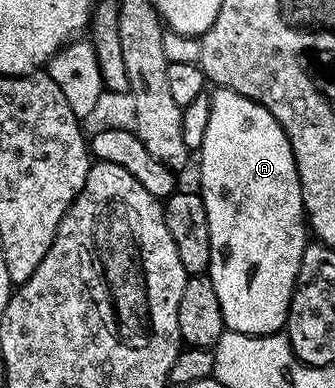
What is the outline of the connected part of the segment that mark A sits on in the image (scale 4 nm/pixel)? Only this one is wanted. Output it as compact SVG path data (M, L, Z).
M216 87L211 94L211 115L209 128L205 128L205 140L202 150L198 151L199 186L203 195L205 212L209 216L209 244L211 245L211 269L209 277L213 284L213 292L217 292L217 300L221 304L223 325L228 330L236 330L242 334L274 334L284 329L287 320L287 309L291 303L291 293L295 290L297 272L301 268L301 256L309 244L309 230L305 225L303 213L303 197L297 164L293 156L293 148L281 128L281 124L261 104L241 96L227 87Z

